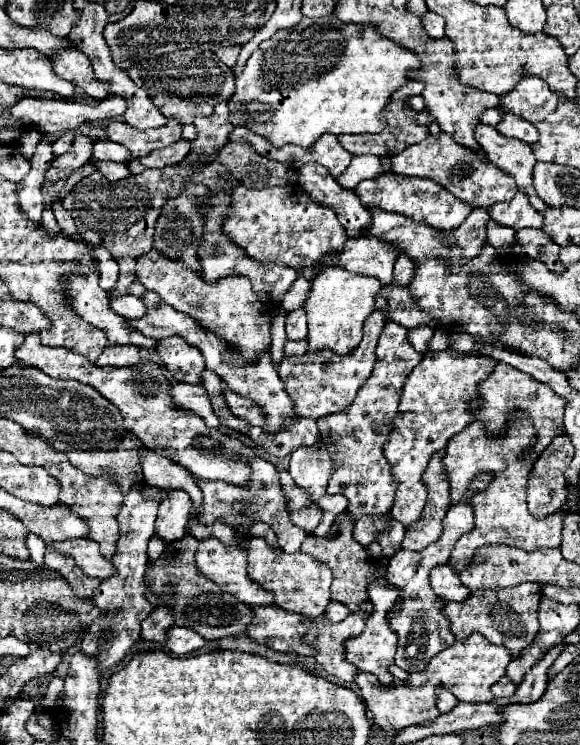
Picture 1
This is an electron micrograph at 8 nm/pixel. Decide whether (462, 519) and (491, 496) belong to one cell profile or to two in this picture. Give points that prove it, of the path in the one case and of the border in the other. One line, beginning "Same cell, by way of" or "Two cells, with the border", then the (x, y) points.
Two cells, with the border (447, 563), (457, 540), (474, 527), (474, 513), (472, 513), (470, 497)

